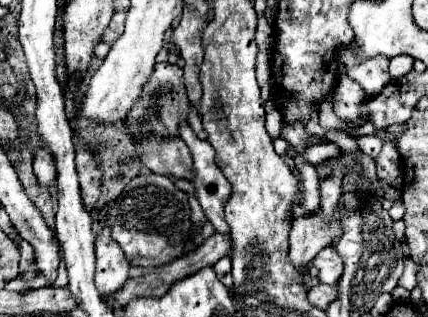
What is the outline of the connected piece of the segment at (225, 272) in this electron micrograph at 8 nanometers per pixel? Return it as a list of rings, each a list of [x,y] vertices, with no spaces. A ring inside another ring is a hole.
[[[227,255],[220,259],[217,263],[213,266],[215,273],[219,280],[225,284],[229,289],[233,286],[233,277],[231,274],[231,259]]]

